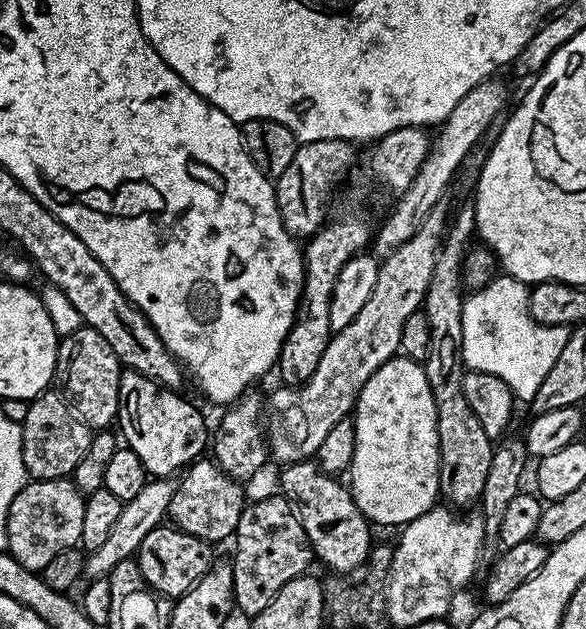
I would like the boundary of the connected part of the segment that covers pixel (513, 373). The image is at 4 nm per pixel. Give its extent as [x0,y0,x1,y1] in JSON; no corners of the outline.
[461,274,569,401]

